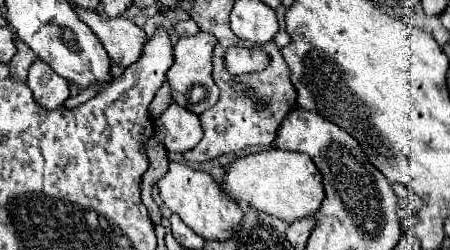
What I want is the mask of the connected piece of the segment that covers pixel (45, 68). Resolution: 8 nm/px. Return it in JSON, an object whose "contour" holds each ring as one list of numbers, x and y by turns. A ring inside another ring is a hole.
{"contour":[[36,60,32,64,28,72,28,86,34,94,36,104,46,110,60,108,70,96,68,82,60,76,54,76,54,72,50,72,50,66,42,64,42,60]]}

